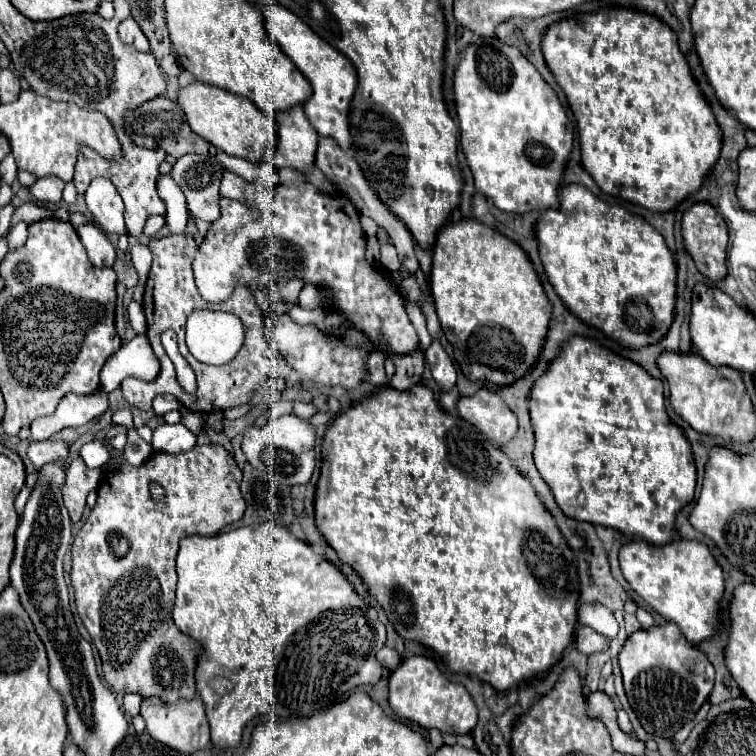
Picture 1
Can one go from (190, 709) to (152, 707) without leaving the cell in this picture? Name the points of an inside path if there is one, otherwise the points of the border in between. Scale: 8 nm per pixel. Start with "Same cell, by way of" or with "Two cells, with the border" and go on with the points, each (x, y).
Same cell, by way of (166, 723)

